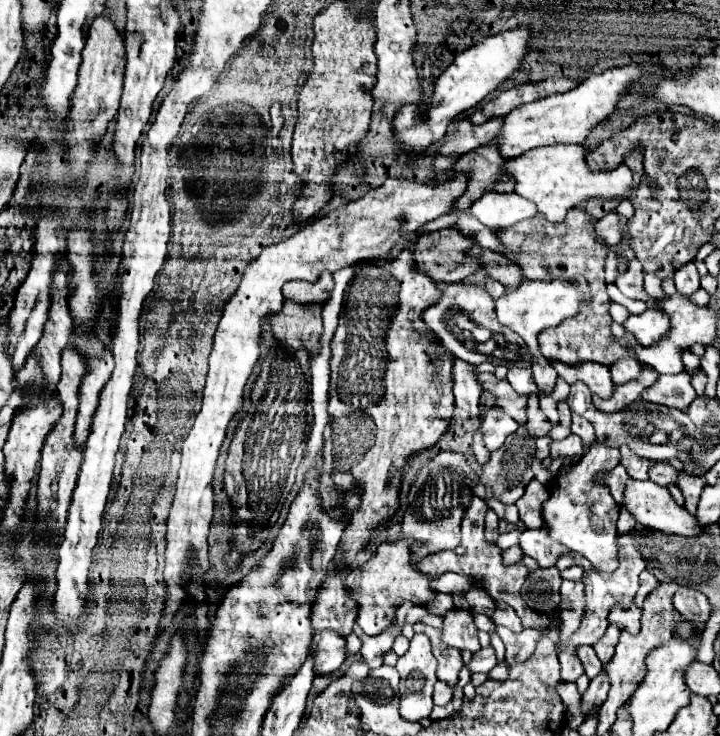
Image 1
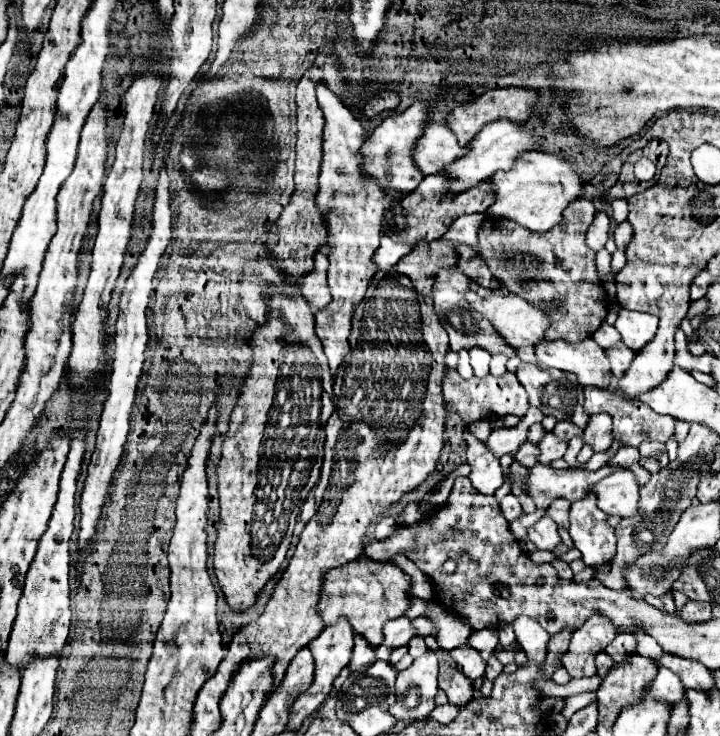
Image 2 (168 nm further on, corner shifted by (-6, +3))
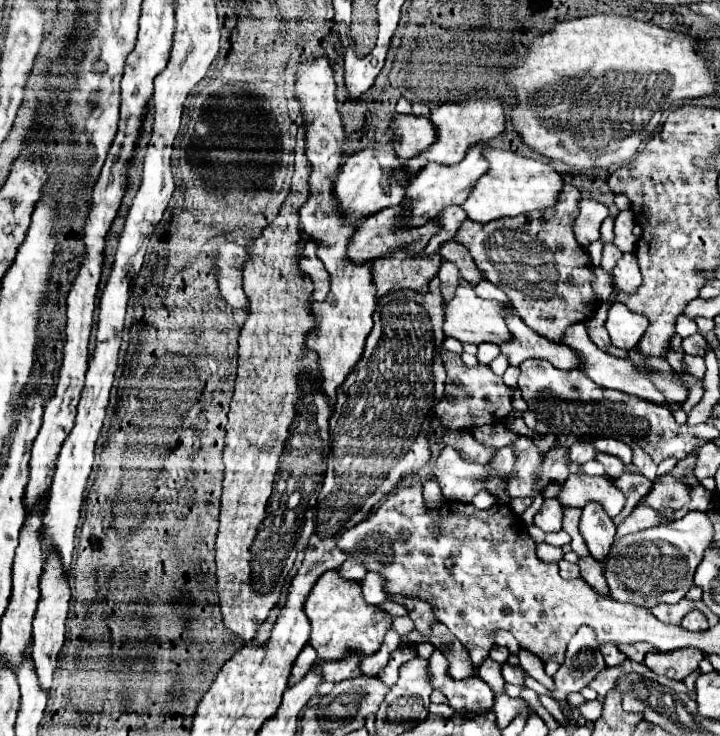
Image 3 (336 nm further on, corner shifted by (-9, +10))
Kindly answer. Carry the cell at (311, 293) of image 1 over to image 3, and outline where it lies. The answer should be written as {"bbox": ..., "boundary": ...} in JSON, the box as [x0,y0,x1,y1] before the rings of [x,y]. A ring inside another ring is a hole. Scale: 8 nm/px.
{"bbox":[302,242,330,302],"boundary":[[[310,242],[305,244],[303,248],[302,258],[302,270],[310,276],[312,284],[314,284],[314,290],[312,290],[312,300],[316,302],[322,302],[330,290],[330,276],[322,264],[322,260],[318,258],[316,249],[318,244],[316,242]],[[306,260],[306,262],[304,262]]]}

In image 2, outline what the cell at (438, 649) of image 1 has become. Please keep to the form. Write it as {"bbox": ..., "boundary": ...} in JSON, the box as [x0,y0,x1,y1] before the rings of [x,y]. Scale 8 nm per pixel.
{"bbox":[424,635,473,705],"boundary":[[[429,635],[424,638],[429,649],[437,651],[439,657],[439,687],[447,693],[449,703],[453,705],[465,705],[469,699],[473,699],[473,683],[467,679],[451,659],[451,653],[447,649],[441,649],[436,639]]]}

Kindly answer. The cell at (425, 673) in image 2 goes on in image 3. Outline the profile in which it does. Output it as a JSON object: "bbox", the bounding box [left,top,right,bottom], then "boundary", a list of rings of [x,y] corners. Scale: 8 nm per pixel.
{"bbox":[392,656,432,710],"boundary":[[[420,656],[406,662],[400,668],[400,676],[398,676],[396,686],[392,688],[392,694],[398,694],[398,698],[400,696],[416,696],[424,702],[424,708],[428,710],[426,702],[432,694],[432,686],[430,686],[430,676],[426,672],[426,666],[428,666],[428,662]]]}

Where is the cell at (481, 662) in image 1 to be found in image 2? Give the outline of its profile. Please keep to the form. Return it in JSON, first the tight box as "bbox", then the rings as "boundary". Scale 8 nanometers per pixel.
{"bbox":[451,645,487,679],"boundary":[[[461,645],[461,647],[451,649],[451,655],[453,655],[459,671],[463,671],[469,679],[477,679],[477,677],[485,675],[487,663],[483,661],[483,657],[477,649],[473,649],[469,645]]]}

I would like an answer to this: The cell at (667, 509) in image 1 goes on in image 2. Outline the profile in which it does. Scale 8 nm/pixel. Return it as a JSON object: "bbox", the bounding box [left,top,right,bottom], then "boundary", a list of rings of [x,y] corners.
{"bbox":[593,471,641,517],"boundary":[[[617,471],[609,477],[601,479],[593,493],[597,495],[597,503],[607,515],[617,517],[635,517],[641,515],[639,505],[639,483],[631,471]]]}

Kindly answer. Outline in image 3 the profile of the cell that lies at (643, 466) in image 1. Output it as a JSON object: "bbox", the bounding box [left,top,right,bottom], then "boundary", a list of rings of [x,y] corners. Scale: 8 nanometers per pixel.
{"bbox":[596,452,624,478],"boundary":[[[596,452],[596,460],[606,468],[606,474],[610,478],[618,478],[624,472],[624,464],[616,456],[606,456],[602,452]]]}

